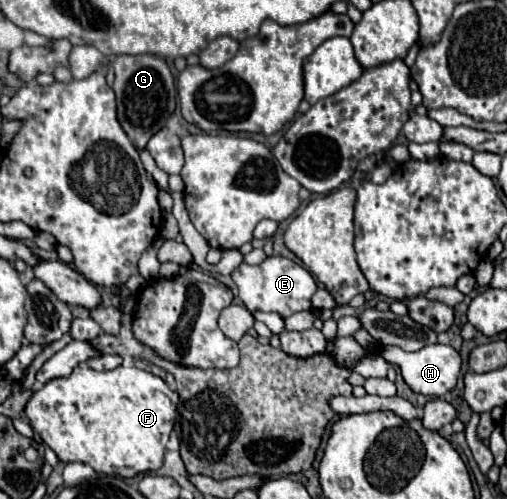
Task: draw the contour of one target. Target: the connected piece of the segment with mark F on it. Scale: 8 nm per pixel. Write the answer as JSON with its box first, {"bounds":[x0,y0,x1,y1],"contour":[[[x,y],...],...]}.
{"bounds":[25,366,179,478],"contour":[[[77,366],[71,376],[49,380],[25,406],[25,416],[31,420],[35,434],[49,446],[61,462],[83,462],[99,474],[119,474],[131,478],[135,474],[159,470],[163,464],[165,446],[177,416],[179,394],[167,382],[147,370],[119,366],[115,370],[97,372],[89,366]]]}

